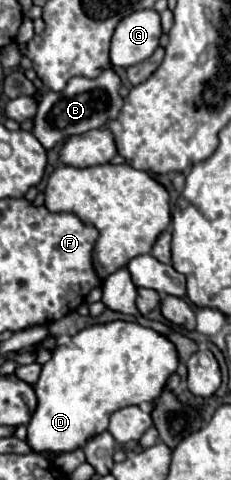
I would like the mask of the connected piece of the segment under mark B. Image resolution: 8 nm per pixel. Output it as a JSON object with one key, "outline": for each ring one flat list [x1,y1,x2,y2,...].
{"outline":[[113,67,101,69,99,77,95,77,95,79,73,77,63,91,59,91,59,93,49,91,41,97,37,115,33,117,31,133,45,147,45,151,51,151,57,143,65,141,67,137,105,127,107,121,117,119,117,115,123,107,123,97,119,93,119,89,121,89,121,79]]}

